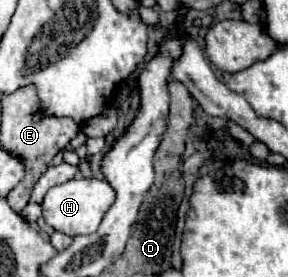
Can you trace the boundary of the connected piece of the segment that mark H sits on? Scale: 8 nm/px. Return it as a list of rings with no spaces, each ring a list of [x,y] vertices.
[[[70,179],[58,187],[52,187],[44,201],[42,201],[42,215],[50,227],[56,231],[62,231],[70,237],[74,235],[90,235],[98,229],[102,217],[112,207],[116,199],[116,191],[110,187],[110,183],[100,179]]]

